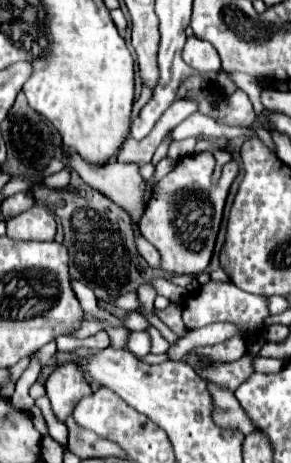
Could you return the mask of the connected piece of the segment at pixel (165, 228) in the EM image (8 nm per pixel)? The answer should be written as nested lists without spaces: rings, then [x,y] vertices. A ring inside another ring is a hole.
[[[210,151],[180,159],[178,165],[156,183],[154,195],[144,209],[144,215],[138,223],[140,233],[158,249],[160,269],[166,273],[198,275],[210,263],[226,195],[234,177],[238,175],[238,165],[230,161],[224,165],[218,183],[212,183],[214,165],[216,161]]]

